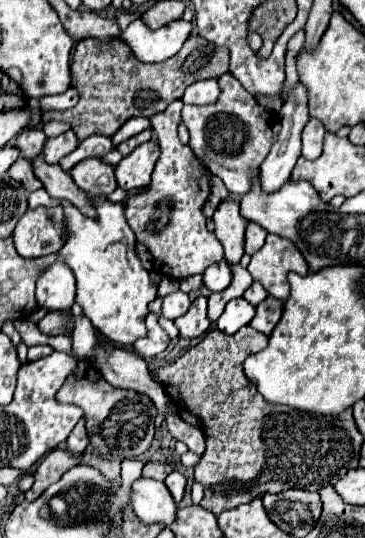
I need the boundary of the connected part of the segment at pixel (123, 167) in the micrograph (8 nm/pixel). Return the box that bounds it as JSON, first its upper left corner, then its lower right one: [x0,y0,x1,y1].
[115,142,159,190]

